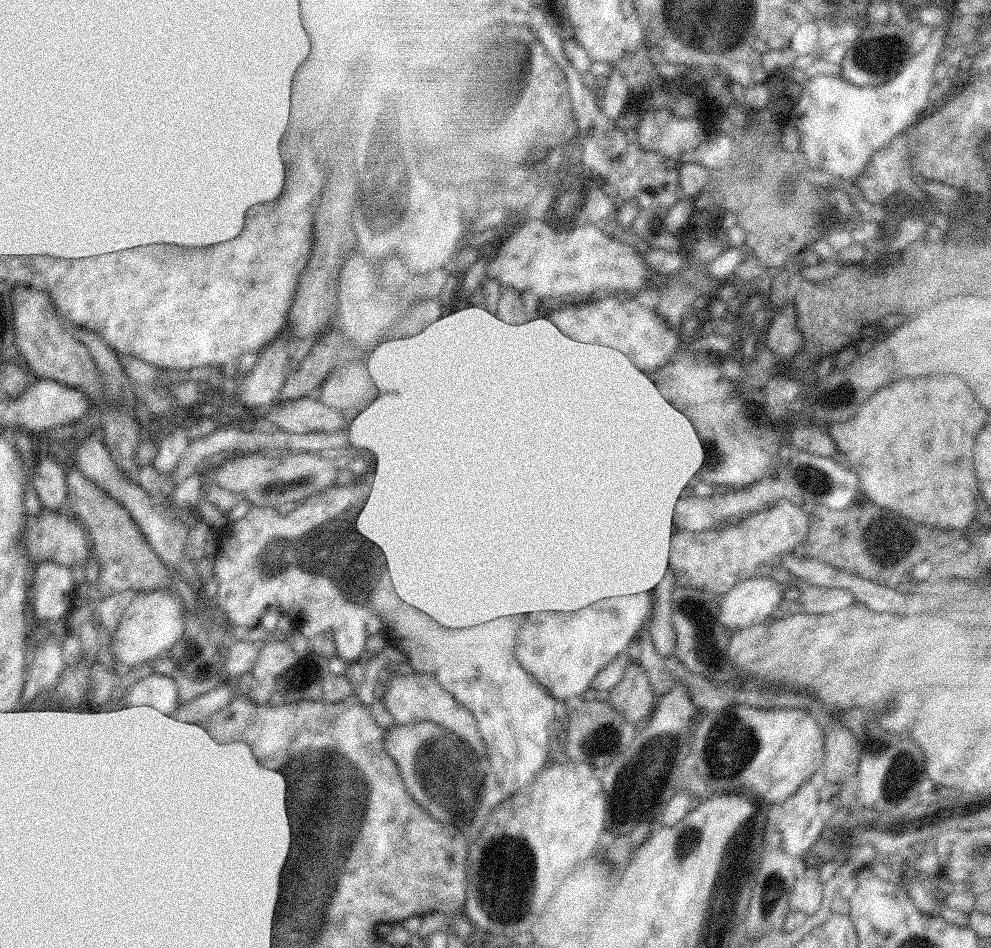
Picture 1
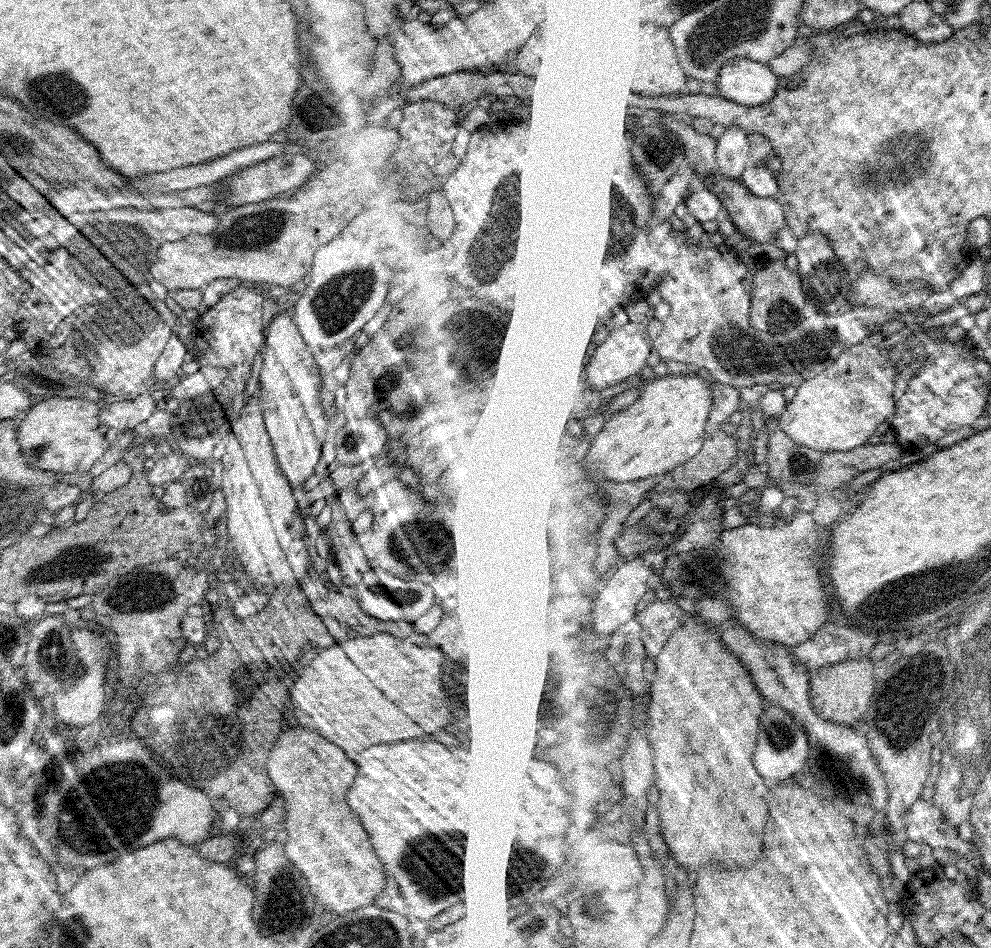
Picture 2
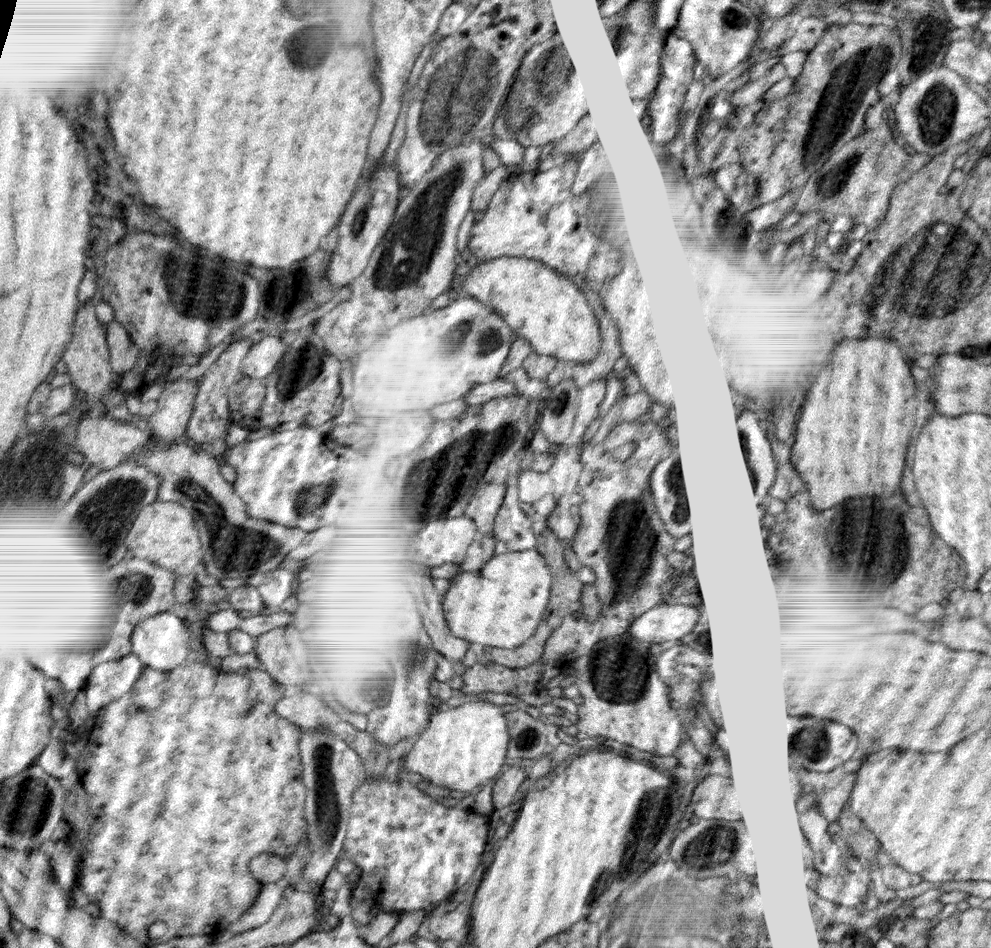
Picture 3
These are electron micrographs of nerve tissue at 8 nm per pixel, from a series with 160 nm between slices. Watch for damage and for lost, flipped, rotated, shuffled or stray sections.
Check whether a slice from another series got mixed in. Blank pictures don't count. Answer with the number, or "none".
none

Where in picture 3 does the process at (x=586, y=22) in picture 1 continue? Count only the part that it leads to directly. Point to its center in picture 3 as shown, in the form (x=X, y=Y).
(x=722, y=30)

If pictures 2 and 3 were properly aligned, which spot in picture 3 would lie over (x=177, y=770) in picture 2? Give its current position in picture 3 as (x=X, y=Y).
(x=983, y=253)

